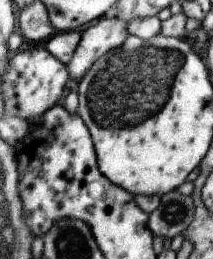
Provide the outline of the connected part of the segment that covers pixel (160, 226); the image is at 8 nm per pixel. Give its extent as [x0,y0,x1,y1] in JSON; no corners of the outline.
[148,190,195,239]

